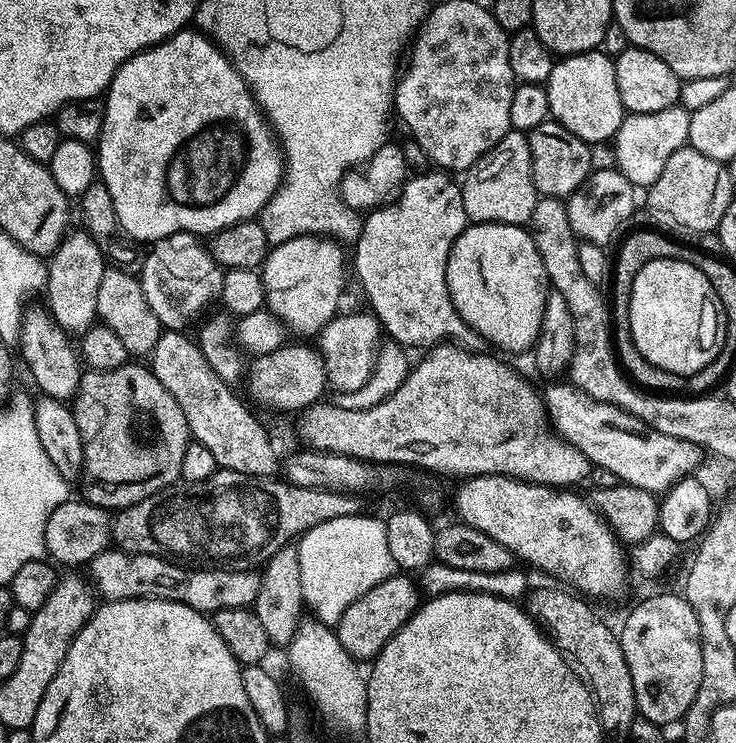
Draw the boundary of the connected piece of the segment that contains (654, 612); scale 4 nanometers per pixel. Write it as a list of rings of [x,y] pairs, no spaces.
[[[656,594],[648,596],[641,604],[632,608],[632,613],[618,628],[622,654],[626,658],[626,666],[630,670],[630,682],[634,682],[634,698],[636,711],[643,719],[661,726],[683,721],[690,710],[690,702],[694,702],[694,694],[698,694],[698,686],[702,686],[702,642],[698,630],[698,614],[686,602],[683,595]]]

